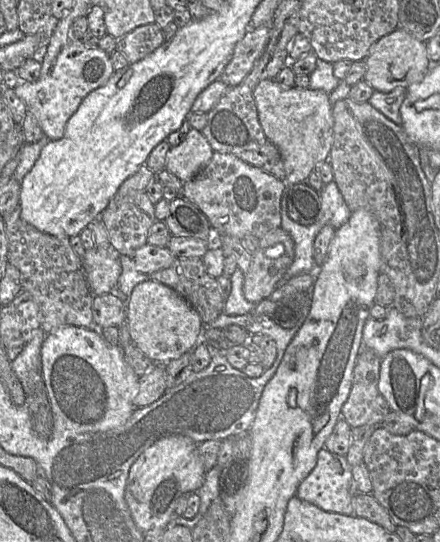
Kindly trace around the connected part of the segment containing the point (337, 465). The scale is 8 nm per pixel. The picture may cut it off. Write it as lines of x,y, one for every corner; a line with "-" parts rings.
322,448
317,454
316,465
309,475
299,484
296,496
325,512
354,516
353,496
358,493
352,476
352,466
346,457
331,453

